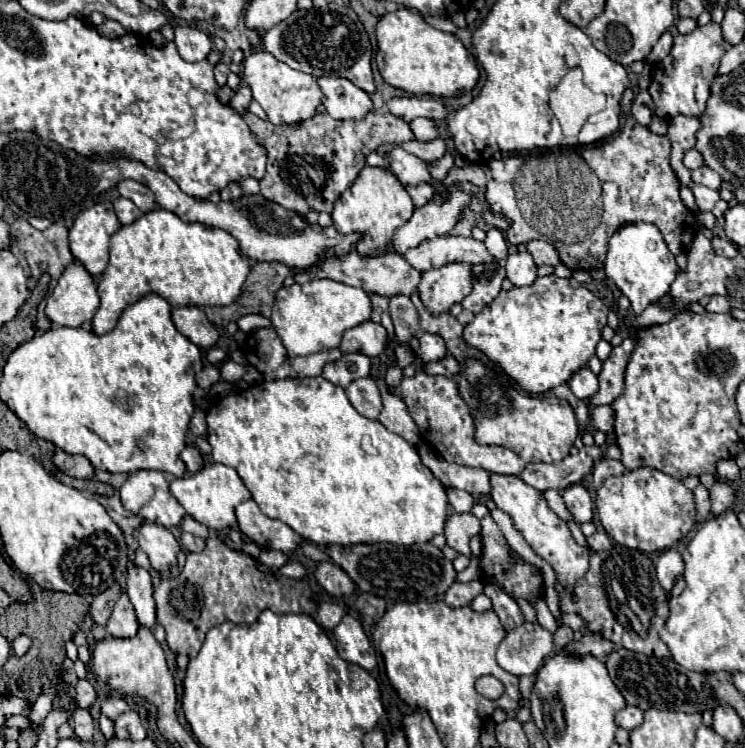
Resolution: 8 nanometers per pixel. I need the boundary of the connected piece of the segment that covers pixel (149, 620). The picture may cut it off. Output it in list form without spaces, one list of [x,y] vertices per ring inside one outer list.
[[[129,565],[125,583],[127,583],[125,593],[131,599],[139,625],[153,629],[155,627],[155,599],[153,599],[153,585],[151,585],[149,571]]]

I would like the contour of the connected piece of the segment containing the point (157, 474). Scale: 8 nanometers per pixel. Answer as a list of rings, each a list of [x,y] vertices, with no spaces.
[[[137,471],[137,473],[131,473],[129,479],[121,485],[121,503],[133,515],[141,515],[145,521],[163,525],[167,529],[177,527],[181,523],[183,515],[185,515],[179,501],[175,501],[175,497],[169,493],[167,477],[161,471]]]

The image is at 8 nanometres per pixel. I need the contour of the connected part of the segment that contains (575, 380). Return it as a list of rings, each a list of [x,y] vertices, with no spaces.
[[[585,365],[581,367],[571,379],[569,379],[569,387],[571,391],[579,397],[579,399],[589,399],[591,395],[597,393],[599,385],[597,385],[597,375],[591,373],[591,369]]]

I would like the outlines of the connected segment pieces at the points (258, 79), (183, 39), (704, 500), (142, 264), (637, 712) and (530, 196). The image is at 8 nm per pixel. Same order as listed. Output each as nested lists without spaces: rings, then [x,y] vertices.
[[[267,51],[253,53],[243,61],[243,79],[251,87],[253,99],[265,109],[265,113],[273,125],[293,125],[293,123],[311,119],[323,99],[323,93],[321,93],[315,77],[291,69],[287,63],[277,61]]]
[[[175,27],[175,45],[185,61],[203,61],[211,51],[211,39],[191,27]]]
[[[699,485],[699,487],[693,491],[693,495],[695,495],[695,507],[697,507],[697,523],[701,523],[701,521],[705,521],[705,519],[709,517],[709,513],[711,513],[709,491],[707,491],[703,485]]]
[[[153,209],[135,223],[123,225],[111,237],[111,261],[99,281],[101,307],[91,321],[91,329],[97,335],[109,333],[123,309],[149,293],[161,295],[171,307],[231,305],[239,297],[247,275],[249,261],[227,231],[199,223],[187,225],[171,211]]]
[[[627,705],[615,715],[615,723],[619,727],[631,731],[631,729],[635,729],[635,727],[639,727],[643,723],[643,711],[639,707],[635,707],[635,705]]]
[[[633,115],[625,119],[621,129],[601,141],[601,145],[575,147],[575,149],[557,149],[553,153],[543,153],[539,157],[507,157],[501,161],[487,161],[483,171],[487,175],[487,203],[493,213],[503,215],[511,227],[507,229],[507,241],[513,245],[529,243],[533,239],[545,239],[553,243],[559,251],[561,261],[571,271],[577,269],[603,269],[607,243],[611,235],[623,223],[653,223],[661,231],[669,251],[681,255],[689,251],[693,237],[699,229],[695,213],[689,211],[679,197],[679,179],[669,163],[671,143],[665,135],[655,135],[647,127],[637,125]]]

